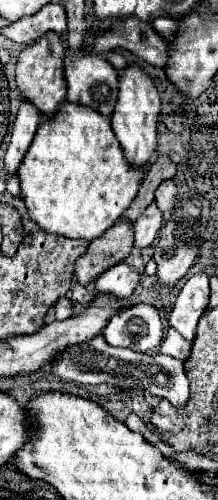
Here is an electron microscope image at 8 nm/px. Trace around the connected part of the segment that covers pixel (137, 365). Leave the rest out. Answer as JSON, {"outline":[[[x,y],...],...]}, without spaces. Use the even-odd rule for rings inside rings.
{"outline":[[[97,336],[85,344],[71,346],[61,356],[57,356],[51,364],[53,374],[61,380],[85,384],[85,386],[97,386],[97,384],[109,384],[115,388],[143,388],[155,396],[161,396],[169,400],[175,408],[183,408],[183,404],[189,400],[189,380],[183,370],[183,360],[163,356],[163,354],[141,354],[133,352],[129,348],[113,348],[105,342],[103,336]]]}

